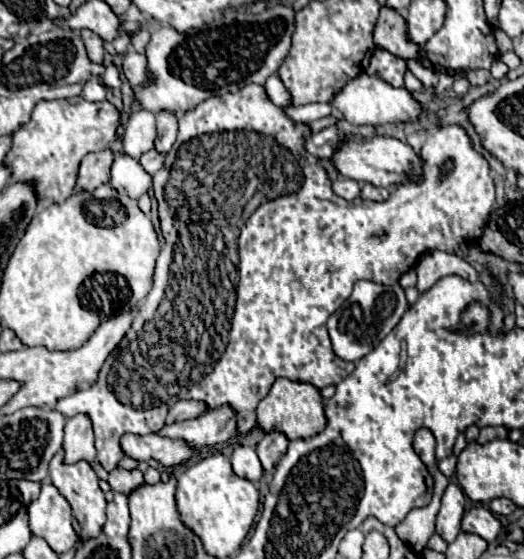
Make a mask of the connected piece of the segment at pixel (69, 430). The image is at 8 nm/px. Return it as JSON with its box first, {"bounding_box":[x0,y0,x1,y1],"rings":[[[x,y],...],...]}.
{"bounding_box":[63,416,108,480],"rings":[[[73,416],[67,420],[63,448],[65,448],[67,464],[73,464],[77,460],[87,460],[95,468],[95,472],[101,480],[108,479],[108,472],[99,466],[99,462],[95,458],[97,452],[93,446],[93,428],[91,428],[91,420],[87,420],[87,416]]]}

